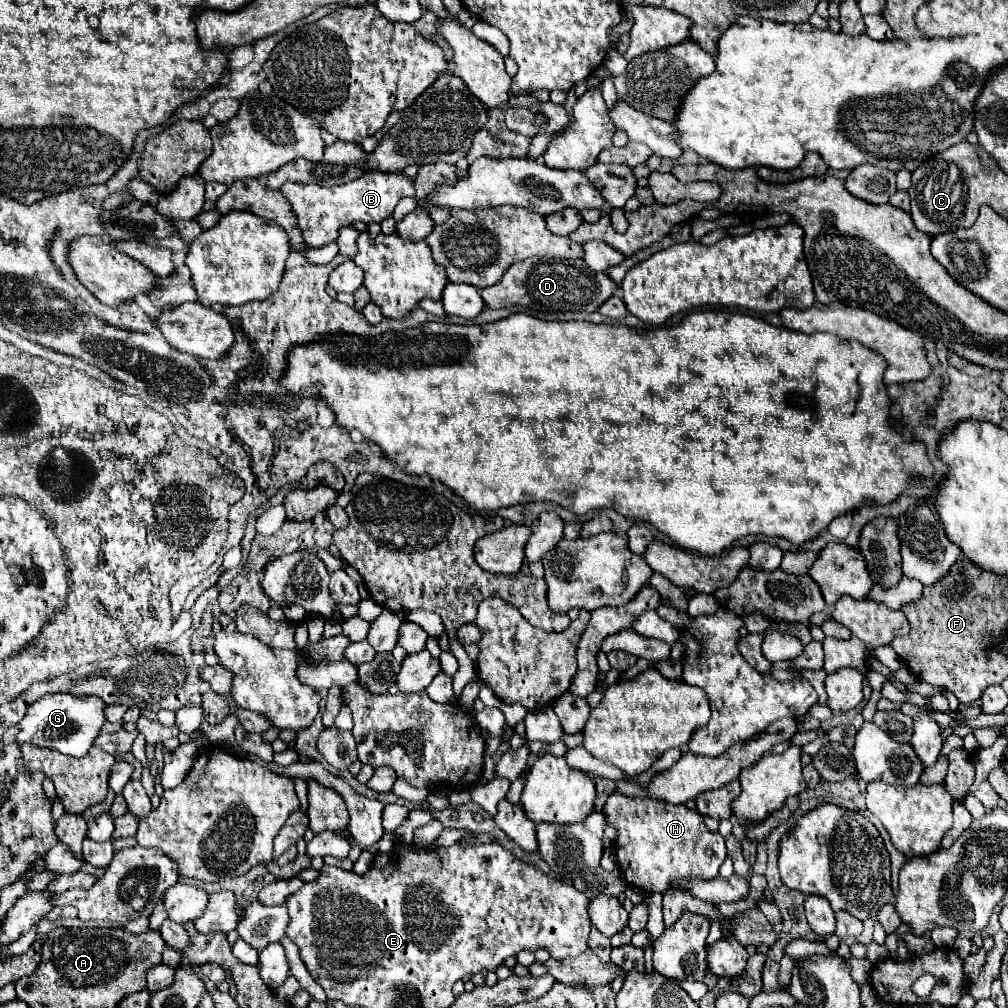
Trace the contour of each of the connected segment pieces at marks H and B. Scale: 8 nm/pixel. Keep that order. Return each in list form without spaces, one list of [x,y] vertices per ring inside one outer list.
[[[614,792],[602,812],[608,824],[616,828],[616,856],[630,886],[642,892],[666,892],[666,886],[674,878],[698,876],[710,880],[718,876],[718,868],[726,858],[726,844],[718,832],[710,832],[704,826],[696,810],[684,804],[628,798]]]
[[[366,172],[362,178],[342,184],[342,186],[332,186],[332,188],[322,188],[318,184],[298,184],[298,182],[286,182],[280,188],[284,192],[284,196],[292,202],[292,208],[298,216],[298,224],[304,232],[304,240],[312,246],[312,248],[322,248],[330,242],[334,242],[338,238],[338,228],[348,226],[352,222],[382,222],[384,218],[392,216],[394,206],[398,204],[400,198],[404,196],[414,196],[414,178],[406,176],[404,172]]]

